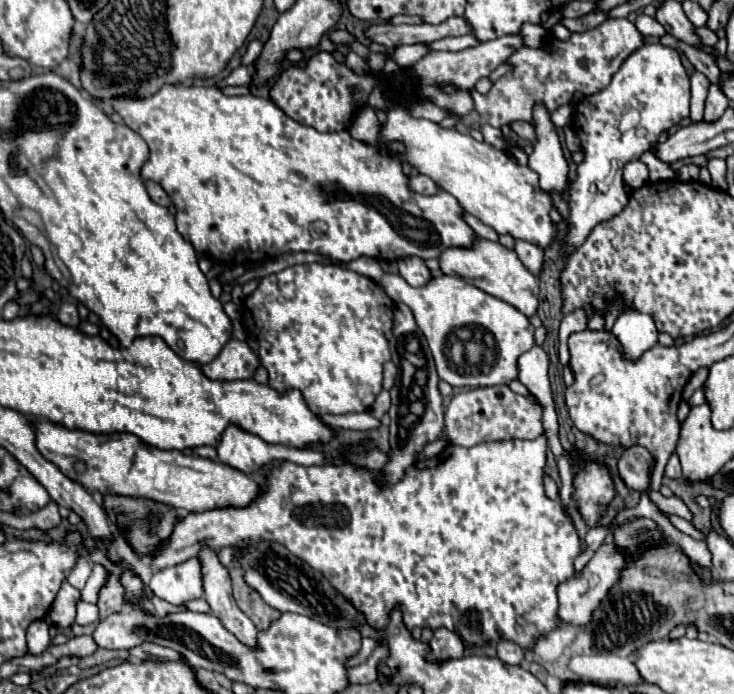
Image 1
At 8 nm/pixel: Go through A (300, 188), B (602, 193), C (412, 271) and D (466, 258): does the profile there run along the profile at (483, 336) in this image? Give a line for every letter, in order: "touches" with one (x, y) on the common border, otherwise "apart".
A: touches (356, 258)
B: apart
C: touches (410, 284)
D: touches (487, 293)

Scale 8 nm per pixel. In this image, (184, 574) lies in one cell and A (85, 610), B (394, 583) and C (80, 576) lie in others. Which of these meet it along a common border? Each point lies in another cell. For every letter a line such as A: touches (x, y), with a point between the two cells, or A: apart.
A: apart
B: touches (174, 564)
C: apart

